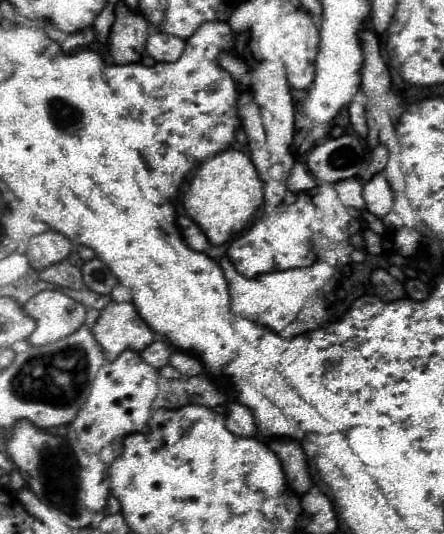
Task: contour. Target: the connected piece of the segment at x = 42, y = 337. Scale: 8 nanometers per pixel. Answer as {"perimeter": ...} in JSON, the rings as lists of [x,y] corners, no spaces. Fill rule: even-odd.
{"perimeter":[[[42,290],[24,304],[24,310],[36,320],[36,330],[28,338],[32,346],[52,344],[76,332],[86,316],[86,308],[60,290]]]}

